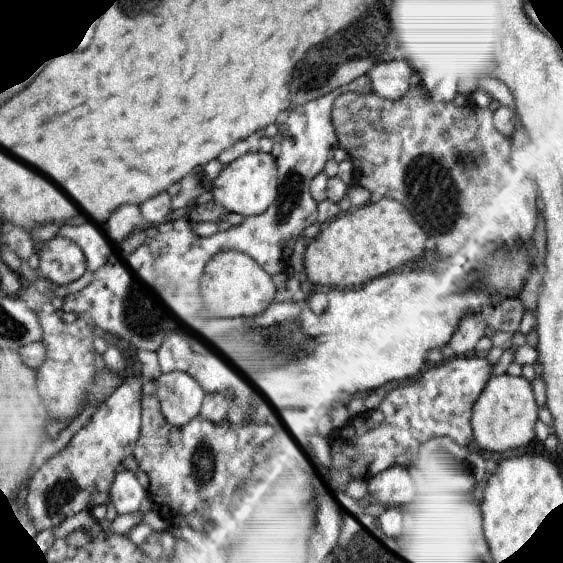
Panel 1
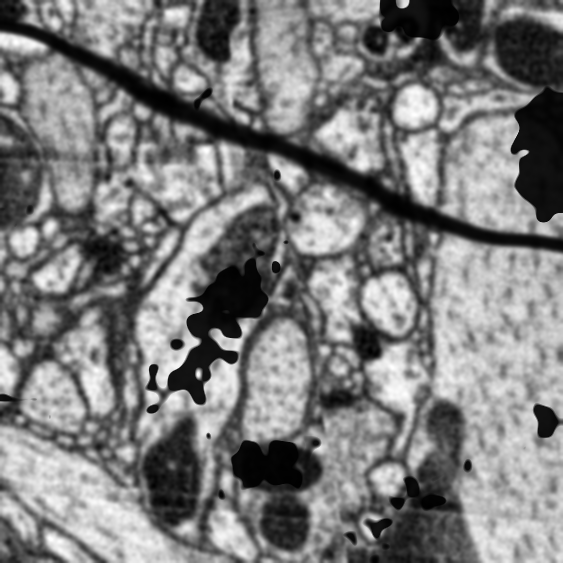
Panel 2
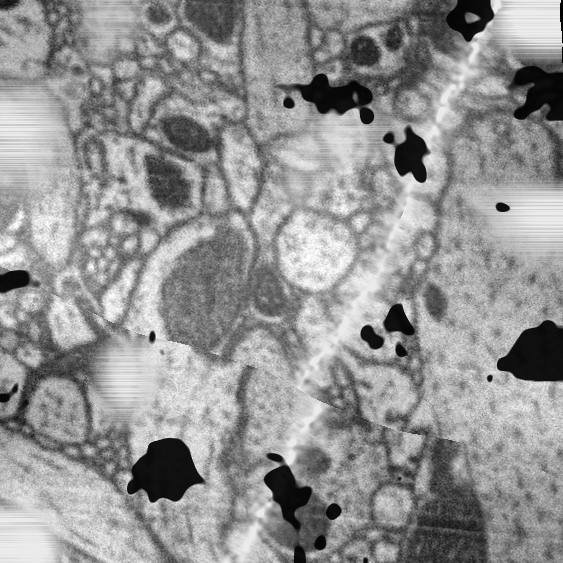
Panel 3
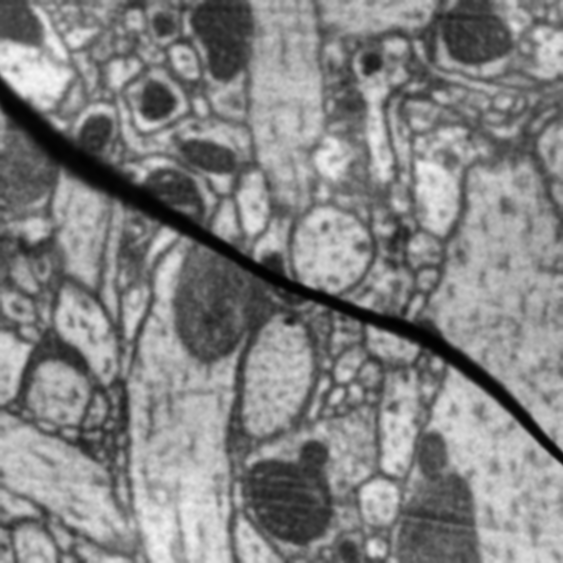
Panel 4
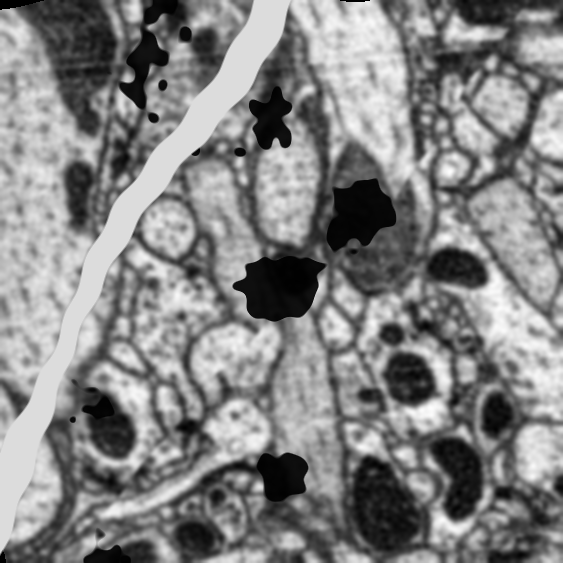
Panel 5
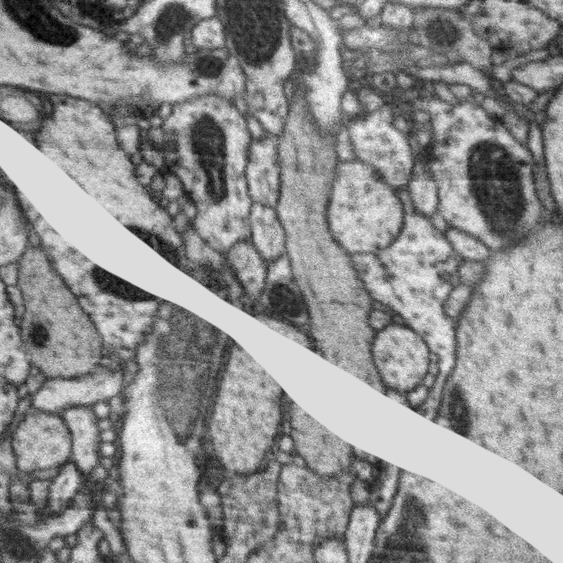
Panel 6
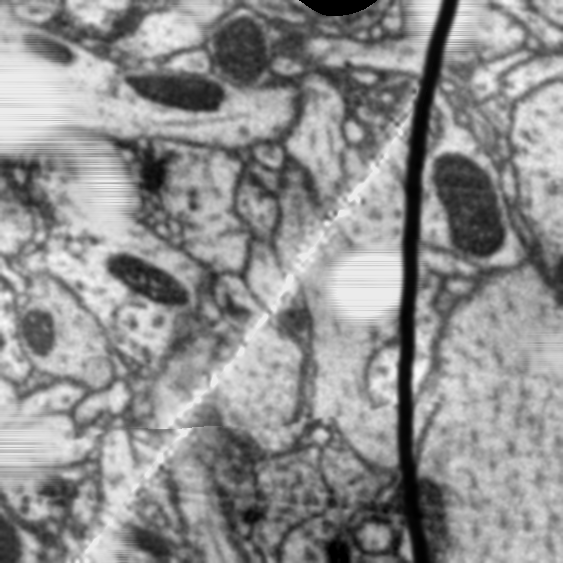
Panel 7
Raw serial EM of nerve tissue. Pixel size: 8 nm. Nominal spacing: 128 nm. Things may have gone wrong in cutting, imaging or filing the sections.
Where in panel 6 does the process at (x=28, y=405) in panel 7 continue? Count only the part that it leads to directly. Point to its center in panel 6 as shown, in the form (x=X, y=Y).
(x=57, y=395)

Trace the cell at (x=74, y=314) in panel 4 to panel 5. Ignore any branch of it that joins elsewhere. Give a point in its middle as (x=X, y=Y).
(x=470, y=134)

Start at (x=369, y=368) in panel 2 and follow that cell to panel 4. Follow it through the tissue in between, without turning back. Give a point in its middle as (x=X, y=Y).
(x=406, y=394)

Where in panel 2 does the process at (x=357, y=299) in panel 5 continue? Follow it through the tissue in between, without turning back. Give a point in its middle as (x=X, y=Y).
(x=235, y=158)

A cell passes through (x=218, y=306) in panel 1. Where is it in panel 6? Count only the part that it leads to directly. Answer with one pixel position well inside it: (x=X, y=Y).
(x=365, y=217)

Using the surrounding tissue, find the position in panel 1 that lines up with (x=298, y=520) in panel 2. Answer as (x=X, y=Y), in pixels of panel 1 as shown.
(x=464, y=152)

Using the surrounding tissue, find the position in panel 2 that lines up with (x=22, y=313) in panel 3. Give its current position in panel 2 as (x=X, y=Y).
(x=18, y=303)

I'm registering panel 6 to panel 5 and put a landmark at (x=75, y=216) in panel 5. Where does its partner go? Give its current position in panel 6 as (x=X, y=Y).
(x=465, y=366)

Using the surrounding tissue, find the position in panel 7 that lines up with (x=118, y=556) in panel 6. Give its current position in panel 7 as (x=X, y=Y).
(x=154, y=533)

